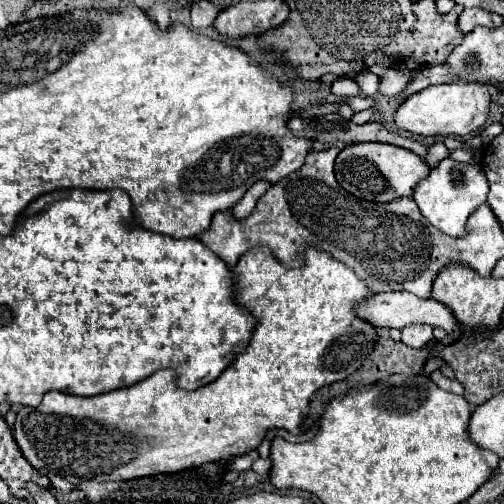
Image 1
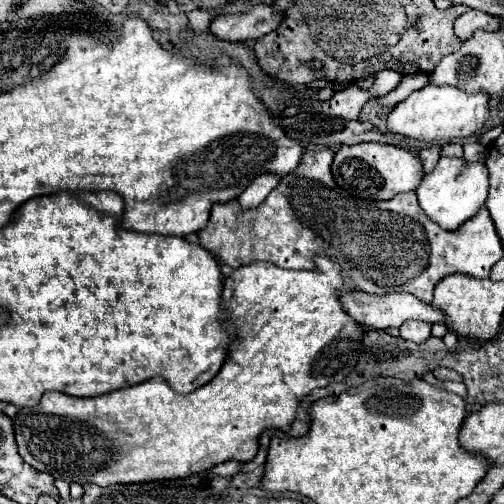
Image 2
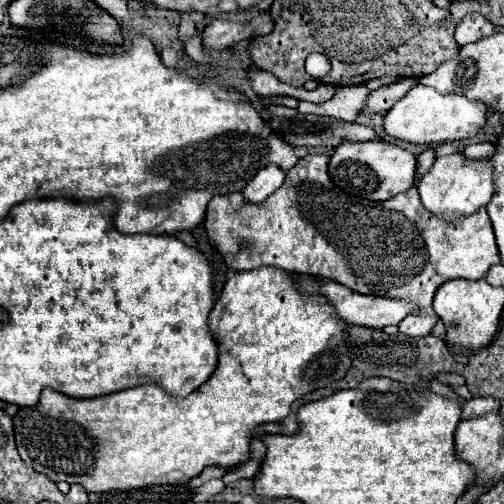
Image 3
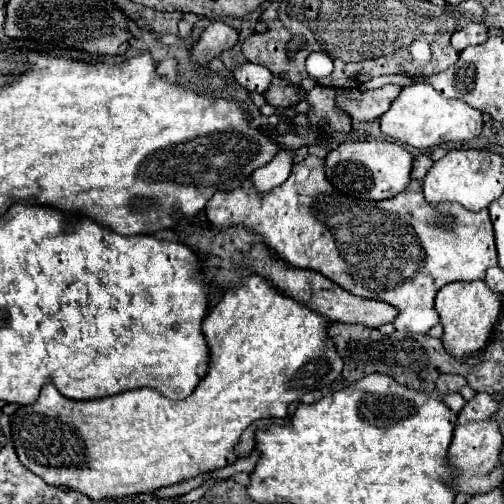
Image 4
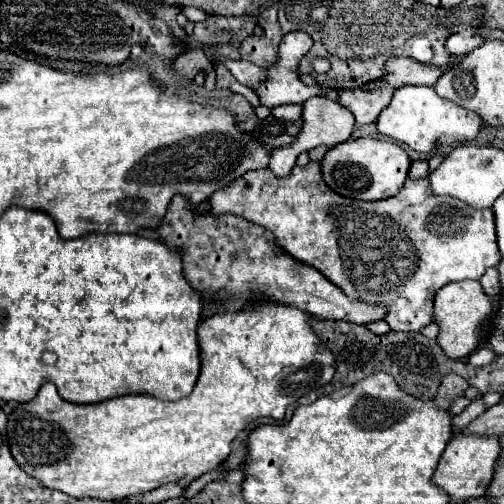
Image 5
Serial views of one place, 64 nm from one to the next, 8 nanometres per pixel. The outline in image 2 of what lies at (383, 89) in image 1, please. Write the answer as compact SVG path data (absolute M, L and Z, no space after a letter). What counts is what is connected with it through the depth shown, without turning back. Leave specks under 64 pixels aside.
M386 70L382 74L378 72L374 76L374 86L370 88L370 92L372 92L372 96L384 96L384 94L392 92L400 80L402 80L402 76L398 72L392 72L392 70Z

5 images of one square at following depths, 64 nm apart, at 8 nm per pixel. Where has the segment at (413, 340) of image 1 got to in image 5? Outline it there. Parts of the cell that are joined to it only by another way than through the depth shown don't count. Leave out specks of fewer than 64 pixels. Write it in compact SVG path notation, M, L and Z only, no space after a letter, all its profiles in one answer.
M310 160L306 166L294 166L284 178L274 176L268 168L246 172L240 180L212 194L210 210L216 216L232 212L264 226L290 256L318 268L348 298L366 304L382 304L388 312L384 320L392 330L418 332L432 322L434 294L442 286L458 280L478 280L490 266L500 262L492 208L476 210L452 196L436 196L430 192L428 178L408 178L404 188L392 198L376 202L348 200L324 184L320 164Z

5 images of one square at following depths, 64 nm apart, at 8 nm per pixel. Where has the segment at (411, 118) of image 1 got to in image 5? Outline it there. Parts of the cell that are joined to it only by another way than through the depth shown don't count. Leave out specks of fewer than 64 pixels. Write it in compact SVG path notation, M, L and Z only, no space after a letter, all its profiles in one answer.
M402 86L400 90L394 90L390 104L380 112L376 120L376 130L380 134L386 134L396 142L406 144L420 154L428 154L430 150L438 150L450 144L474 140L480 126L480 116L476 116L474 112L466 112L450 100L440 98L430 86Z

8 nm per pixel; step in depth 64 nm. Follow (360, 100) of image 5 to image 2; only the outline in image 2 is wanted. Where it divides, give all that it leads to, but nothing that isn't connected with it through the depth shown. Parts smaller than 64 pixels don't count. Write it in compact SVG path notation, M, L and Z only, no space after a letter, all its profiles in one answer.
M410 74L410 76L404 76L402 82L398 84L398 88L392 90L388 96L380 96L378 102L380 102L380 106L392 108L398 102L402 102L408 94L420 90L424 84L428 84L428 74Z

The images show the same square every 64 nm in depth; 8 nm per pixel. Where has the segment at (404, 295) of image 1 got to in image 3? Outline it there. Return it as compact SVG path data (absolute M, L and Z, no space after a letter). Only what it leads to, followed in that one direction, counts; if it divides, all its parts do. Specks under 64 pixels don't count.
M316 278L320 280L320 292L328 298L328 302L334 306L336 314L344 324L356 324L356 326L368 326L382 330L384 326L398 326L408 312L414 312L416 306L410 300L392 300L392 298L380 298L380 296L364 296L358 292L352 292L346 286L340 286L338 282Z

